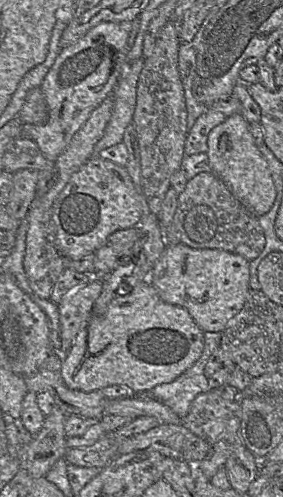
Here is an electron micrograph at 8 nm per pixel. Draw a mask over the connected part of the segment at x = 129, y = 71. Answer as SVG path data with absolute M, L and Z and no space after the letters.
M144 58L127 61L124 64L119 81L112 93L114 103L112 115L103 137L94 147L94 156L103 149L121 143L126 127L133 123L138 79L143 66Z

